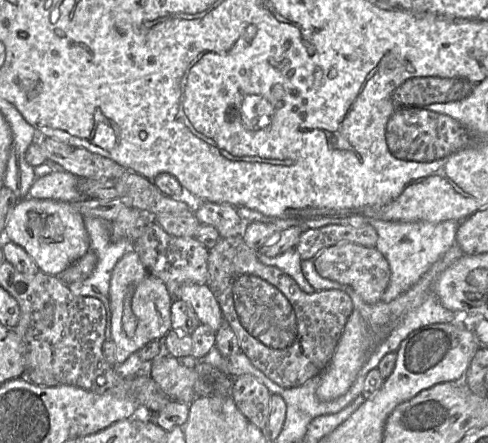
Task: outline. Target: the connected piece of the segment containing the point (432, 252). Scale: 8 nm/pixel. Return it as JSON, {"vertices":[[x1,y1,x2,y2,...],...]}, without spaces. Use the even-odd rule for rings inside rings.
{"vertices":[[369,219,369,225,377,231,376,249,386,258,390,267,390,281,381,300,389,303,406,292,455,244,458,221,440,223,426,221,394,222]]}

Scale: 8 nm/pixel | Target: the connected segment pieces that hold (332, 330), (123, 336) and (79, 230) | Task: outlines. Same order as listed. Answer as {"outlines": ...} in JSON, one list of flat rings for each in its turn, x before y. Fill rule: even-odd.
{"outlines":[[[242,230,241,234,238,235,236,238,227,240,233,242,235,248,233,269,229,276,228,283,225,289,221,293,216,294,218,303,221,307,221,311,224,317,224,321,229,323,229,325,235,332,241,351,244,352,244,354,249,358,251,363,263,374,265,374,270,380,283,388,293,388,303,385,312,377,321,374,329,364,337,347,338,341,342,335,345,324,354,310,351,298,345,292,336,289,315,291,312,294,304,292,290,275,275,266,265,265,260,262,258,259,259,251,250,248,245,243,242,237]],[[128,251,118,261,113,269,110,280,110,309,112,314,112,341,116,345,116,359,122,364,126,359,153,340,163,340,172,329,171,304,172,298,165,284,159,278,153,276,143,265,139,255,134,251]],[[21,199,7,221,4,237,21,246,40,271,56,277,90,249,90,238,81,213,69,202,52,199]]]}

